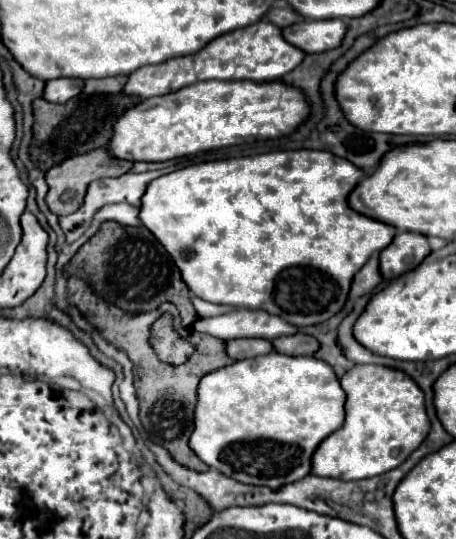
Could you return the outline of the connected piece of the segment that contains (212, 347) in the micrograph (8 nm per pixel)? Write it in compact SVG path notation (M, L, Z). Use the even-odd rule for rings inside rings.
M86 294L86 298L82 298L80 310L92 324L98 326L98 330L104 334L104 338L110 340L112 344L116 344L120 350L124 350L130 356L130 360L134 362L134 366L138 368L138 374L136 374L140 378L138 396L142 400L140 420L142 420L146 432L150 434L150 440L168 448L170 454L174 456L174 460L178 460L186 468L196 470L196 472L208 470L208 466L204 468L204 462L200 462L200 458L196 458L196 454L188 446L188 438L194 430L196 388L198 388L200 378L216 368L222 368L222 366L228 366L234 362L228 358L228 354L224 350L224 340L206 336L202 346L184 362L184 366L172 366L172 364L160 362L154 348L150 346L150 328L162 316L164 308L134 314L134 312L126 312L120 308L100 310L100 306L102 306L102 300L98 296Z

